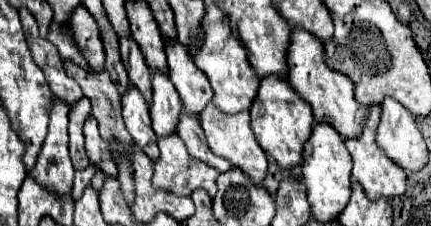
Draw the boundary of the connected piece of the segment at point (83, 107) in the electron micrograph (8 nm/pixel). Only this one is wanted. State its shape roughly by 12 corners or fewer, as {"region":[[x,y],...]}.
{"region":[[83,97],[69,113],[69,153],[75,169],[89,159],[83,149],[83,125],[91,105]]}

